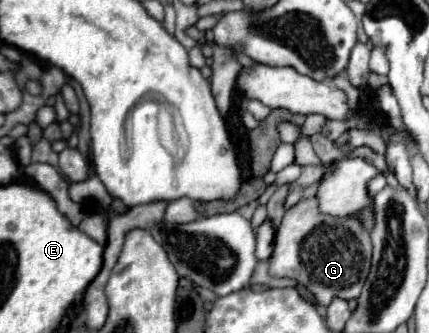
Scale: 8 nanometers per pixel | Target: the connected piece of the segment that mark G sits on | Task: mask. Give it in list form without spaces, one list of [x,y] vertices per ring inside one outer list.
[[[302,199],[286,211],[274,237],[274,251],[268,259],[272,277],[290,277],[306,287],[320,305],[328,307],[332,299],[356,299],[370,271],[372,243],[370,233],[354,219],[336,219],[318,211],[316,199]]]

